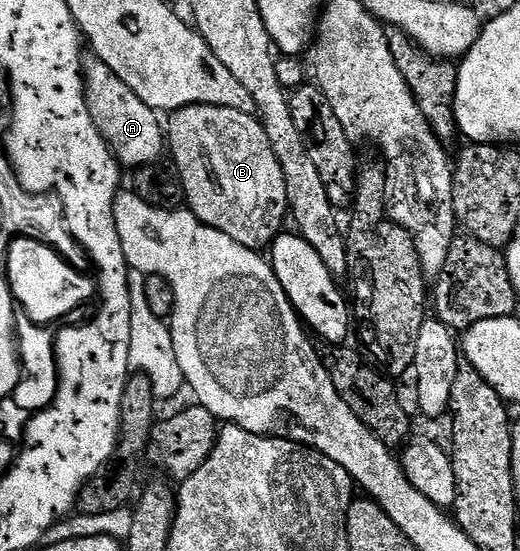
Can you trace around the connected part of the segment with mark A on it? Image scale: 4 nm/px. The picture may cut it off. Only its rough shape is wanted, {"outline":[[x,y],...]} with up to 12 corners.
{"outline":[[93,53],[92,121],[126,169],[157,164],[164,123]]}

